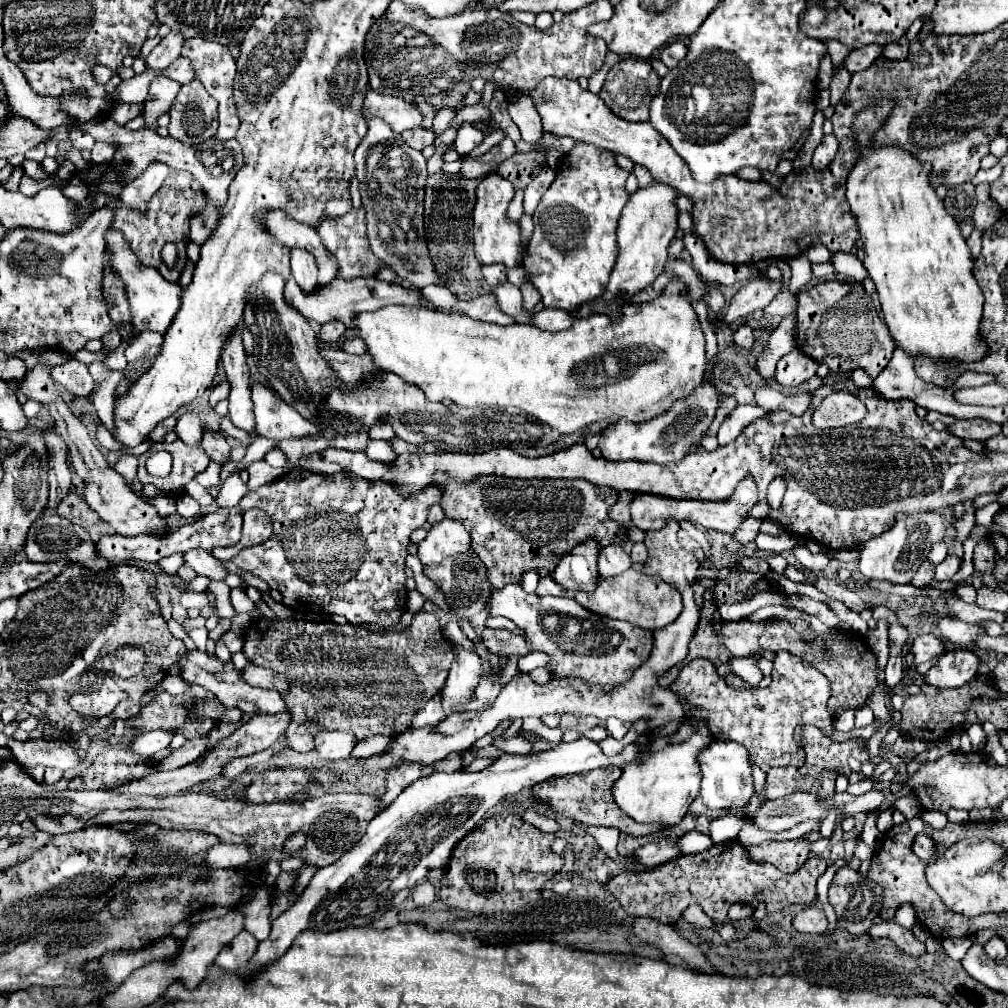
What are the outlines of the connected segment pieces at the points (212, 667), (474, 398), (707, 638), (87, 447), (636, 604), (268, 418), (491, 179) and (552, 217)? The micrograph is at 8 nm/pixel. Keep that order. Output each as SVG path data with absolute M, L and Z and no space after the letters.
M189 649L185 655L177 659L177 665L181 667L179 677L183 677L189 683L201 685L203 689L215 693L215 697L225 705L225 707L235 707L241 713L251 713L251 715L273 715L273 713L283 713L289 711L285 699L273 691L273 689L261 689L261 687L251 687L243 679L243 669L237 669L233 661L223 663L215 655L209 655L207 651L201 649Z
M665 285L665 293L647 303L625 305L617 321L593 313L565 331L543 331L533 325L495 325L473 321L467 315L449 315L423 307L389 305L373 313L359 313L355 329L383 371L397 373L407 383L425 391L429 401L451 399L453 403L477 407L517 407L539 417L559 433L575 433L601 421L629 419L633 423L653 419L673 407L675 401L689 397L705 379L705 335L701 331L693 301L685 297L685 285Z
M711 591L705 593L705 601L703 601L703 609L701 609L701 623L697 629L697 635L691 639L689 643L689 653L685 657L685 661L681 665L687 665L689 661L697 659L697 657L705 657L709 661L713 661L715 665L721 665L725 659L729 659L731 655L725 655L725 649L719 643L719 637L713 633L713 613L715 613L717 605L715 599L711 595Z
M37 365L35 369L31 369L27 373L27 381L21 383L21 391L35 401L41 401L47 405L53 421L55 421L55 429L57 433L65 439L67 447L69 447L69 463L73 467L73 471L85 481L85 501L87 505L99 513L99 517L103 521L107 521L119 535L125 537L133 537L133 535L165 535L167 533L167 519L161 517L157 513L157 509L153 505L145 505L127 485L127 481L113 471L113 467L109 467L107 459L103 457L103 453L97 449L97 445L93 443L93 439L89 437L85 425L71 413L71 409L65 405L59 389L55 387L55 383L51 381L49 375L49 367L45 365Z
M627 569L625 573L617 575L615 579L599 579L597 589L593 593L577 593L575 601L597 615L629 621L629 623L633 623L641 629L649 629L649 631L669 625L671 621L677 619L677 615L683 609L681 593L677 589L673 589L659 577L649 577L635 569Z
M253 383L253 405L255 405L255 431L267 439L299 439L307 435L321 435L317 427L303 419L291 405L281 401L267 383Z
M489 173L481 179L479 187L477 187L477 201L475 201L475 211L473 211L473 249L475 249L475 257L481 265L491 265L491 263L503 263L507 269L515 267L521 263L521 235L519 235L519 227L511 221L507 221L505 213L507 207L513 199L513 185L503 179L497 173Z
M577 143L575 149L571 149L571 153L565 155L553 185L547 189L539 207L533 213L535 233L529 243L527 257L523 261L527 279L539 289L545 307L575 311L579 305L601 297L601 293L605 291L613 265L617 261L617 221L629 199L629 193L625 191L627 177L629 173L621 169L615 163L613 153L605 149Z

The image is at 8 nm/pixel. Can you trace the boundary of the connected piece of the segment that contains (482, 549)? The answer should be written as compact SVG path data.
M437 473L437 487L443 491L441 507L445 515L463 523L473 539L473 553L485 563L489 569L489 581L495 589L505 587L507 583L519 583L521 573L527 569L547 567L553 571L557 561L573 551L579 543L587 539L595 539L597 549L605 549L609 545L625 545L629 537L623 533L621 525L609 519L611 507L617 503L619 493L609 487L599 487L581 479L549 479L549 481L525 481L525 479L507 479L507 477L477 477L471 483L457 483L445 473Z

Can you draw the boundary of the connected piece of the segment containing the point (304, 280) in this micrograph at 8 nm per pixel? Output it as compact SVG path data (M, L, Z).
M291 249L291 273L305 293L317 289L317 263L305 249Z

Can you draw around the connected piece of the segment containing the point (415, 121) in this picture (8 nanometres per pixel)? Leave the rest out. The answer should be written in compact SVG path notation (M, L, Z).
M373 89L367 91L365 103L363 103L363 115L365 117L381 117L383 121L387 121L391 125L391 129L395 133L423 127L423 115L417 109L417 105L407 103L399 97L373 93Z

